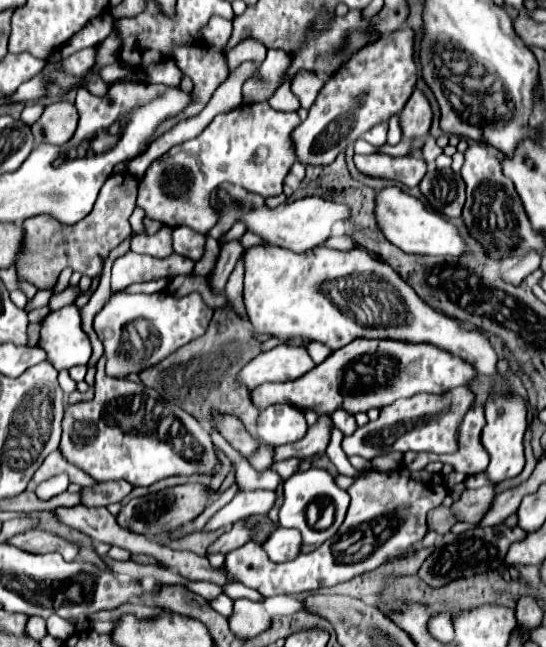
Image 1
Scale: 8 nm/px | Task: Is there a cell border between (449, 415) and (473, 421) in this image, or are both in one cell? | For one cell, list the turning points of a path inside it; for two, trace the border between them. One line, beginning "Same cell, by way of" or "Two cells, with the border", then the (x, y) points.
Two cells, with the border (456, 445), (456, 432), (459, 430), (460, 418), (463, 418), (464, 414), (471, 408), (471, 405), (474, 404)

